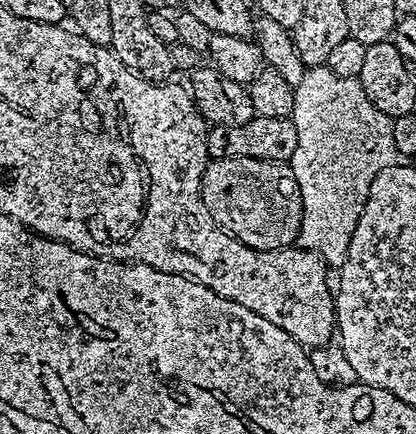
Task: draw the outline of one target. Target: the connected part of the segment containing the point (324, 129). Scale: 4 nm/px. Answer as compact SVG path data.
M331 67L309 68L298 85L298 97L300 102L294 117L298 131L298 151L294 151L290 162L294 179L298 179L304 208L298 245L340 267L352 251L356 231L364 216L364 206L368 204L376 178L397 164L398 133L392 130L393 118L374 107L362 82L354 77L338 75Z

